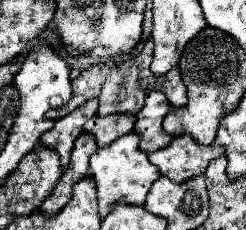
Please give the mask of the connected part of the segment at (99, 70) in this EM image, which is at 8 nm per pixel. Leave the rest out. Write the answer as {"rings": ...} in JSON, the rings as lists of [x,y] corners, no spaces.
{"rings":[[[151,38],[145,42],[143,50],[127,60],[127,62],[115,62],[115,64],[93,64],[91,68],[83,70],[75,80],[73,80],[73,98],[69,100],[67,106],[59,108],[59,110],[51,110],[47,112],[47,118],[61,118],[67,112],[75,110],[77,106],[81,106],[83,102],[87,102],[89,98],[99,98],[99,110],[97,114],[105,116],[111,112],[125,112],[125,114],[137,114],[143,108],[143,98],[147,90],[159,90],[167,96],[167,100],[173,106],[185,106],[187,102],[187,88],[179,76],[179,70],[173,68],[169,70],[169,74],[165,76],[153,76],[153,72],[149,70],[151,64]]]}

